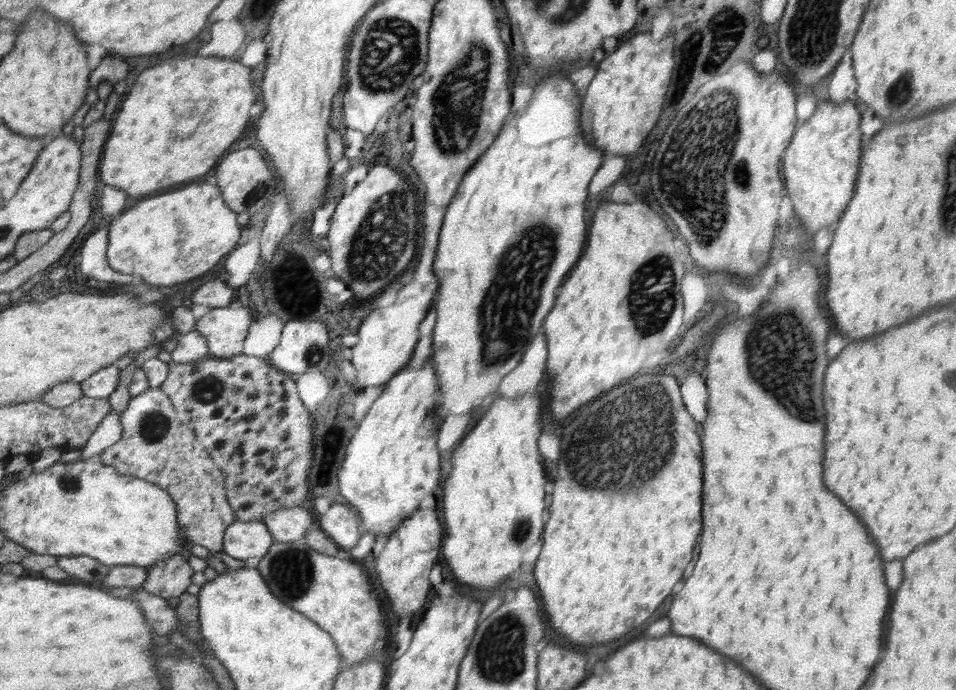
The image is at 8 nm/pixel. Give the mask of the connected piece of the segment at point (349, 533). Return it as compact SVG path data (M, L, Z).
M332 504L317 518L317 527L344 549L360 544L360 518L347 504Z

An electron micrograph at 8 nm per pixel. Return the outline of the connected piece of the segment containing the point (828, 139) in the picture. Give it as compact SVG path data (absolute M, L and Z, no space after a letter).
M831 100L821 102L817 105L813 115L804 124L798 125L791 138L790 144L783 155L782 174L786 180L786 193L789 193L794 206L796 216L800 224L813 238L814 233L825 226L832 226L838 222L840 214L848 206L850 198L854 196L860 159L862 156L862 133L860 132L860 120L862 107L856 102L847 100L844 104L836 104Z

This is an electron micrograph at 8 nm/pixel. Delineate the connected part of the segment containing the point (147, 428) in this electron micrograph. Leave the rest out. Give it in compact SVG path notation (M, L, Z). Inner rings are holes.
M148 387L142 394L132 397L124 412L119 414L119 421L123 428L121 439L102 450L97 458L106 465L113 466L122 475L146 479L169 492L178 506L178 525L183 530L183 536L191 544L200 544L212 553L221 553L224 549L225 530L237 521L226 499L225 476L191 430L178 420L172 402L165 392L158 387Z

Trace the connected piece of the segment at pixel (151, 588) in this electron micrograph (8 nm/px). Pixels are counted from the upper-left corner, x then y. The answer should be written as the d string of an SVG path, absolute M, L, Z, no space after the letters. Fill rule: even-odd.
M174 554L168 560L147 566L147 577L140 588L153 595L169 599L180 597L186 588L192 584L192 568L188 566L186 558Z

